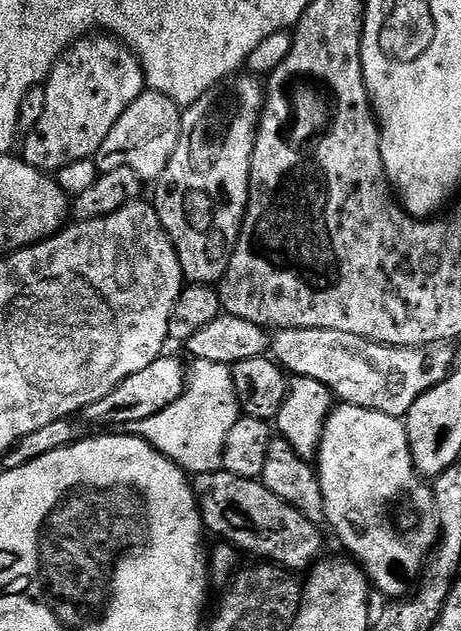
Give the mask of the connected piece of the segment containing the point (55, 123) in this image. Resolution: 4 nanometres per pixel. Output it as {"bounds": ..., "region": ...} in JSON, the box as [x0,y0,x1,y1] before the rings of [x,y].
{"bounds":[21,34,145,174],"region":[[[88,34],[61,53],[45,81],[45,111],[37,126],[21,140],[21,159],[48,174],[58,173],[69,162],[81,162],[101,150],[109,130],[145,91],[143,67],[135,51],[110,34]]]}

